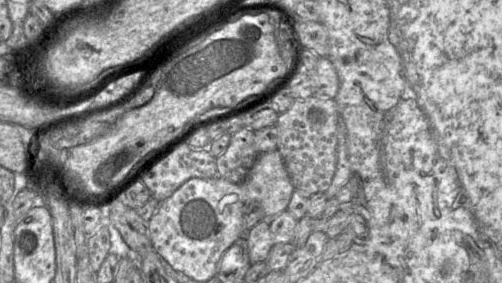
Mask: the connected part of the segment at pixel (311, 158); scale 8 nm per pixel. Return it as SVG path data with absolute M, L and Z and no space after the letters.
M316 96L295 99L288 110L279 113L275 127L277 150L294 188L306 198L316 193L325 193L337 164L339 112L335 99Z

